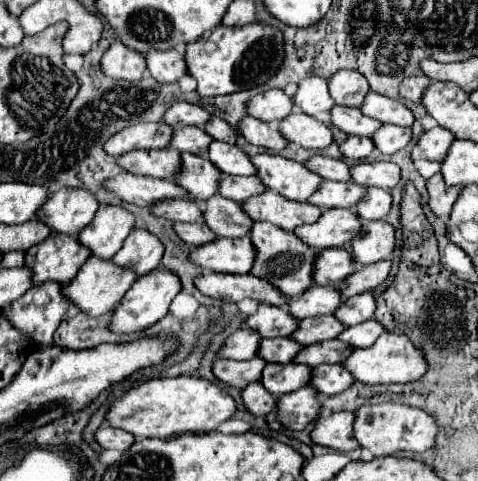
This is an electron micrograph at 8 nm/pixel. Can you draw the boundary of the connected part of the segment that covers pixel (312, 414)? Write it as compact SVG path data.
M303 386L291 394L283 394L277 398L277 422L281 422L289 430L303 430L311 420L317 418L321 404L317 400L317 392L311 386Z

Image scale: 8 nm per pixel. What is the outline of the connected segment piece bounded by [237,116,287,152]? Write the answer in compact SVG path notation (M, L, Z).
M245 116L239 126L237 126L239 134L243 134L243 138L253 144L253 146L263 146L267 150L283 150L287 146L287 140L273 128L269 128L265 122L255 120L251 116Z

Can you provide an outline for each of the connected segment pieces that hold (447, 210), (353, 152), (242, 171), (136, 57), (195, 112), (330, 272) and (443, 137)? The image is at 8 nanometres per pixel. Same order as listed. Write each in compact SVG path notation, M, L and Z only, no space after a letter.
M435 174L427 180L427 192L429 192L429 208L435 216L447 220L449 214L451 214L451 206L453 202L457 200L459 196L459 188L449 188L445 186L443 182L443 176L441 174Z
M347 136L345 142L339 144L339 152L345 158L353 158L353 160L363 160L367 158L371 152L375 150L371 138L359 138L359 136Z
M211 142L209 146L209 160L223 172L231 176L251 176L255 174L255 166L249 162L237 146L225 142Z
M113 40L111 48L105 52L101 60L101 68L111 78L135 82L145 74L147 64L145 64L145 54L139 54L137 50L123 46L123 42Z
M177 102L163 114L163 122L169 124L171 128L179 128L179 126L203 128L209 118L211 118L211 114L205 108L189 104L189 102Z
M345 248L319 250L315 256L315 284L319 286L335 286L355 270L357 266Z
M435 126L435 128L431 128L431 130L427 130L419 136L417 144L411 150L411 158L413 160L425 158L425 160L439 162L441 158L445 158L453 140L455 140L455 136L451 136L449 130L445 130L441 126Z

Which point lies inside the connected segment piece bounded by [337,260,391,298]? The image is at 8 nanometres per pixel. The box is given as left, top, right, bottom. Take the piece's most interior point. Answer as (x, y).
(370, 276)

